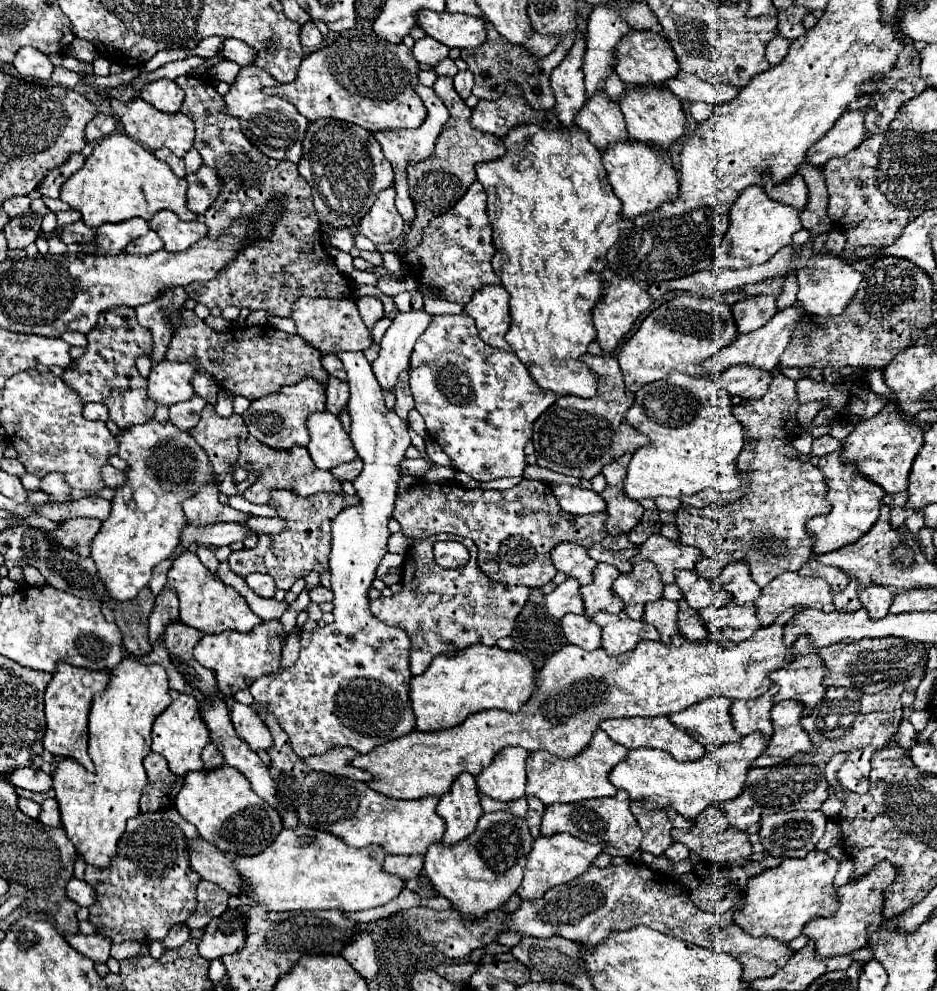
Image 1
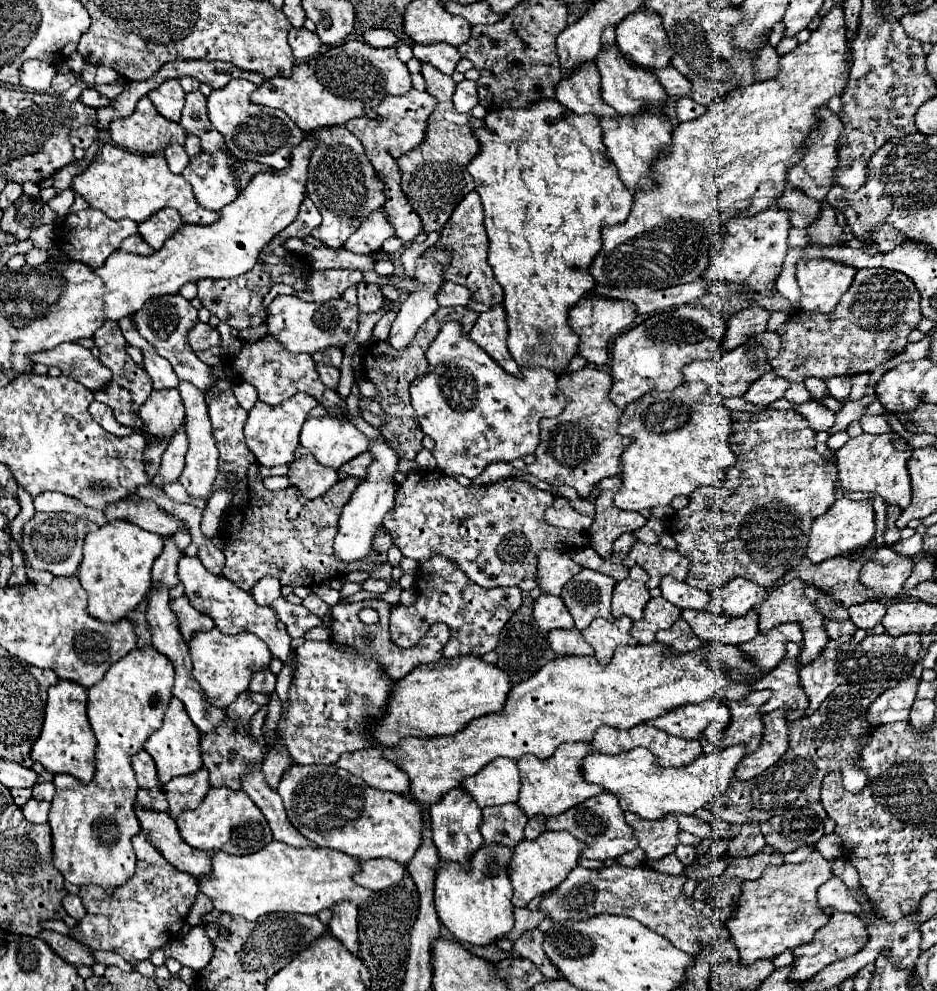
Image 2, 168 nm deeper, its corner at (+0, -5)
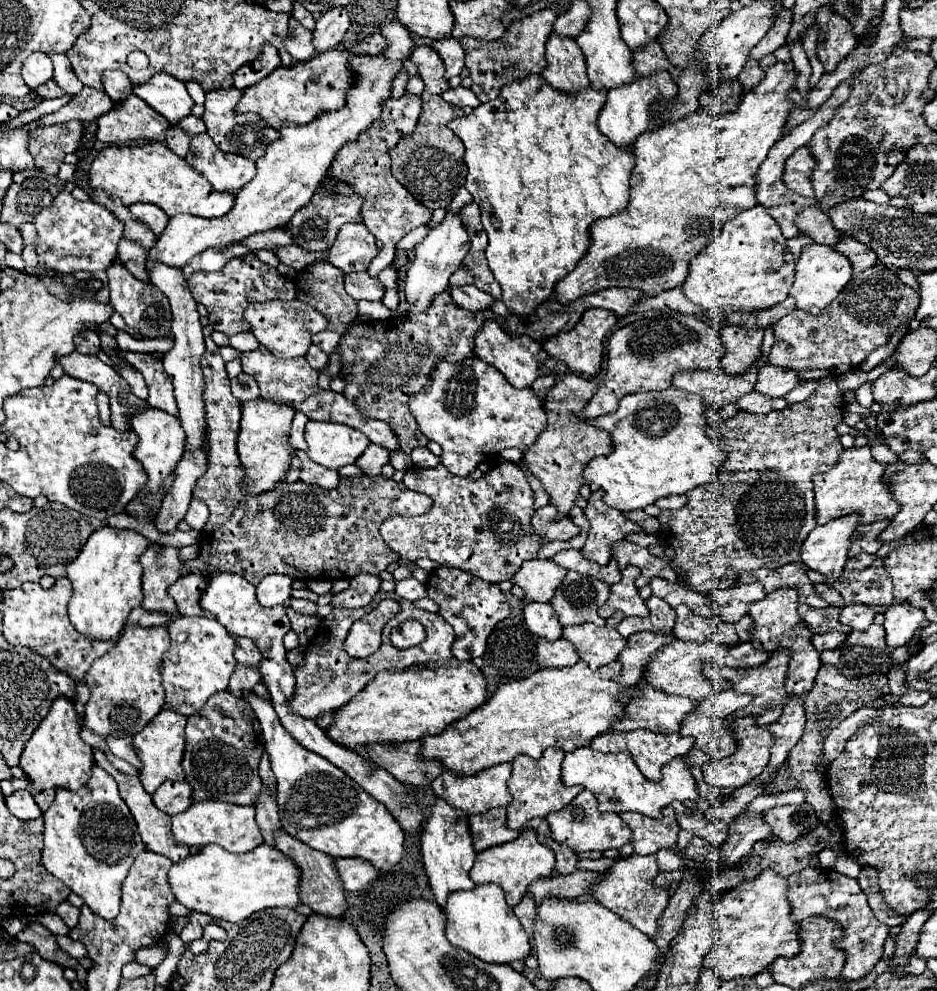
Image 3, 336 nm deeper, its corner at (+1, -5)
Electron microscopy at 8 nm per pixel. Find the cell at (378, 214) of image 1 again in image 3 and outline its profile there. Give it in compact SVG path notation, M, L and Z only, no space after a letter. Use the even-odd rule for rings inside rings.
M348 223L340 229L326 261L344 273L366 271L372 259L378 255L374 235L360 223Z

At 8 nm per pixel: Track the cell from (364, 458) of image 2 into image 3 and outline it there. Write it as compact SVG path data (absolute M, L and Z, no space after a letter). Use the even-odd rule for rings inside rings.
M370 443L368 449L360 455L360 459L356 461L356 465L366 473L366 475L378 475L382 471L382 467L390 461L390 453L386 449L382 449L380 445Z

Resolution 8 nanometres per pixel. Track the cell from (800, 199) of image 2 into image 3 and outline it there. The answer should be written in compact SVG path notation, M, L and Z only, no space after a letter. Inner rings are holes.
M818 207L802 209L800 215L796 217L796 225L798 225L800 233L812 237L820 245L834 247L842 239L842 231L834 229L830 217L824 211L820 211Z

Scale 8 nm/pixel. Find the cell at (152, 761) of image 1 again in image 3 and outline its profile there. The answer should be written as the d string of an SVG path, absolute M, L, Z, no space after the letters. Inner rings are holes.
M106 737L106 743L108 743L108 749L112 755L128 761L134 767L140 767L136 751L132 747L132 737Z

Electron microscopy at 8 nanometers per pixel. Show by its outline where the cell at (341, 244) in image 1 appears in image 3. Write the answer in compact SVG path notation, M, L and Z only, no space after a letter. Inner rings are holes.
M430 45L416 47L410 57L418 73L424 81L424 91L422 91L422 113L418 117L418 125L414 127L412 133L408 133L402 141L398 141L396 149L390 149L390 159L392 159L392 175L428 209L438 209L438 207L448 207L458 193L460 187L464 187L466 181L466 165L462 161L464 157L464 143L450 131L446 129L446 123L452 121L454 117L460 117L462 111L446 101L442 101L442 93L448 89L448 81L444 77L444 65L438 53L430 49Z

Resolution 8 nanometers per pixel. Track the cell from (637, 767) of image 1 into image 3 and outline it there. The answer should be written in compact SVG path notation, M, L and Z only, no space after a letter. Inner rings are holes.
M590 747L574 749L566 753L564 763L562 763L562 783L564 785L580 785L588 791L594 793L598 799L598 809L600 811L636 811L648 817L658 819L660 809L670 805L672 801L696 801L698 799L698 789L696 781L690 773L690 767L684 765L684 759L672 759L664 769L662 769L662 779L658 783L648 781L640 769L634 765L632 757L626 753L598 753Z

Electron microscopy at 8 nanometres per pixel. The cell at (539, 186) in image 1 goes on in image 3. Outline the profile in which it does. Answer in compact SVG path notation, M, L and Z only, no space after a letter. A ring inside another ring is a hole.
M530 75L530 77L524 77L522 81L512 81L510 85L504 85L504 89L498 93L498 97L494 101L480 103L478 107L472 109L470 115L452 119L446 125L448 129L452 129L462 139L462 143L466 147L466 153L464 153L464 163L468 167L466 189L470 191L470 195L474 197L474 201L480 207L482 225L484 225L484 229L488 233L488 239L490 239L488 249L486 249L488 265L490 265L496 281L502 287L504 305L520 317L532 315L534 309L552 295L554 285L562 277L566 277L576 267L580 257L588 251L590 223L600 219L600 217L614 215L628 205L628 179L630 179L630 173L632 173L632 167L634 167L634 153L632 153L632 147L630 149L618 149L618 145L614 145L612 141L606 141L606 135L602 135L598 131L596 121L598 121L598 113L600 113L600 107L604 105L604 101L606 101L606 93L598 93L596 89L590 89L590 85L578 95L576 93L558 93L558 89L550 89L550 85L546 85L546 81L542 81L542 75Z

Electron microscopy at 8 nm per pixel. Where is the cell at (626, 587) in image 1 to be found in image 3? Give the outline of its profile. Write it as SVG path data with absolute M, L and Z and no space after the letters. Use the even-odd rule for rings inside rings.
M626 567L622 571L622 579L614 585L610 585L610 597L602 607L598 607L598 615L608 619L614 611L622 611L624 615L646 615L648 609L644 601L638 595L638 589L634 585L634 579L640 575L638 567Z

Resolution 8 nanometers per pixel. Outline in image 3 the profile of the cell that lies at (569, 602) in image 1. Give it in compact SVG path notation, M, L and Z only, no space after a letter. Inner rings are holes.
M550 603L524 605L524 621L528 629L546 641L554 641L562 637L562 625L556 619L558 617L554 615L554 609Z

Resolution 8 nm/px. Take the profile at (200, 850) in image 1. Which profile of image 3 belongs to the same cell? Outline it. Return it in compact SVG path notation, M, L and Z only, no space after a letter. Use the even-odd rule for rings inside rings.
M94 749L94 759L96 759L96 765L100 765L100 767L102 767L108 775L112 775L114 781L118 783L120 797L126 801L126 805L128 805L128 809L130 809L130 813L132 813L132 817L134 817L134 821L136 821L136 825L138 825L138 831L140 831L140 835L142 835L142 839L144 839L144 843L146 843L146 847L148 847L148 851L160 853L160 855L172 859L174 863L178 863L178 861L182 861L184 857L188 857L188 855L192 855L192 853L198 851L196 847L186 847L186 845L182 845L182 843L178 843L178 841L174 841L174 839L170 837L170 835L172 835L172 831L170 831L170 825L172 825L170 815L164 815L162 811L156 809L156 805L152 803L152 797L144 791L144 787L142 787L142 783L138 781L138 777L128 777L128 775L120 773L120 771L108 761L106 753L100 751L100 749Z

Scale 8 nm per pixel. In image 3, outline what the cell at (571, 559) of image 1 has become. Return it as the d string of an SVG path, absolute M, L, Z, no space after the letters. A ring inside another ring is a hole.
M532 559L522 565L522 569L510 579L524 591L524 601L540 601L548 603L556 591L556 587L566 577L566 569L556 565L550 559Z

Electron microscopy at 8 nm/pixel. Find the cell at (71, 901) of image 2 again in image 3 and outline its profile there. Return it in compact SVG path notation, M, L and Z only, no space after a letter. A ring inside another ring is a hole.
M68 901L60 903L60 905L58 905L58 909L56 909L56 913L62 917L62 921L64 921L70 929L74 929L74 925L78 925L78 915L80 915L80 909L76 909L74 905L70 905Z

